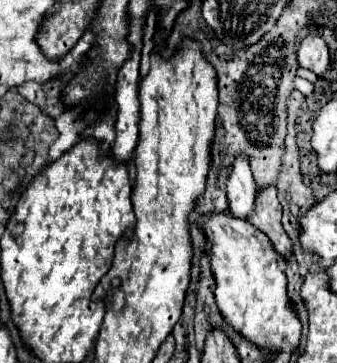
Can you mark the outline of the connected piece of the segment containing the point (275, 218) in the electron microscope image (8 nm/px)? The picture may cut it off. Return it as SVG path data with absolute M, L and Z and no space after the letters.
M267 187L267 189L261 189L261 193L257 197L257 207L249 215L247 221L253 223L259 231L263 231L271 239L271 243L275 245L275 251L281 257L287 257L287 255L291 255L293 243L291 243L287 231L283 229L281 215L283 215L283 207L277 199L277 189Z

